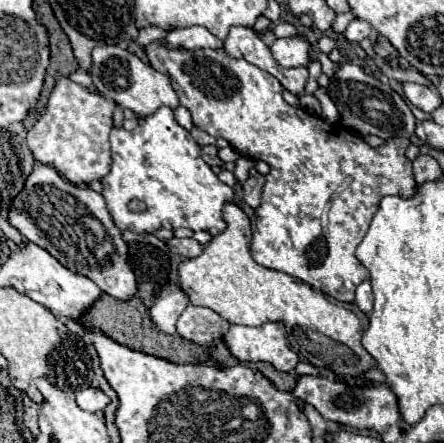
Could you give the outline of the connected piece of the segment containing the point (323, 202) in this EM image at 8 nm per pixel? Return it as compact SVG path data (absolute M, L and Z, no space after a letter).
M160 39L146 45L144 51L150 65L170 77L180 105L192 113L196 127L208 131L212 137L226 139L244 157L262 159L272 167L266 175L260 207L256 209L256 229L252 239L254 261L268 269L288 273L338 301L352 303L356 285L370 279L368 269L360 269L356 247L368 231L368 223L376 213L376 203L380 203L384 195L408 197L416 191L412 163L404 155L410 141L406 137L396 137L374 149L354 131L326 125L318 115L288 105L282 99L284 89L276 77L246 59L230 57L224 49L172 49Z

